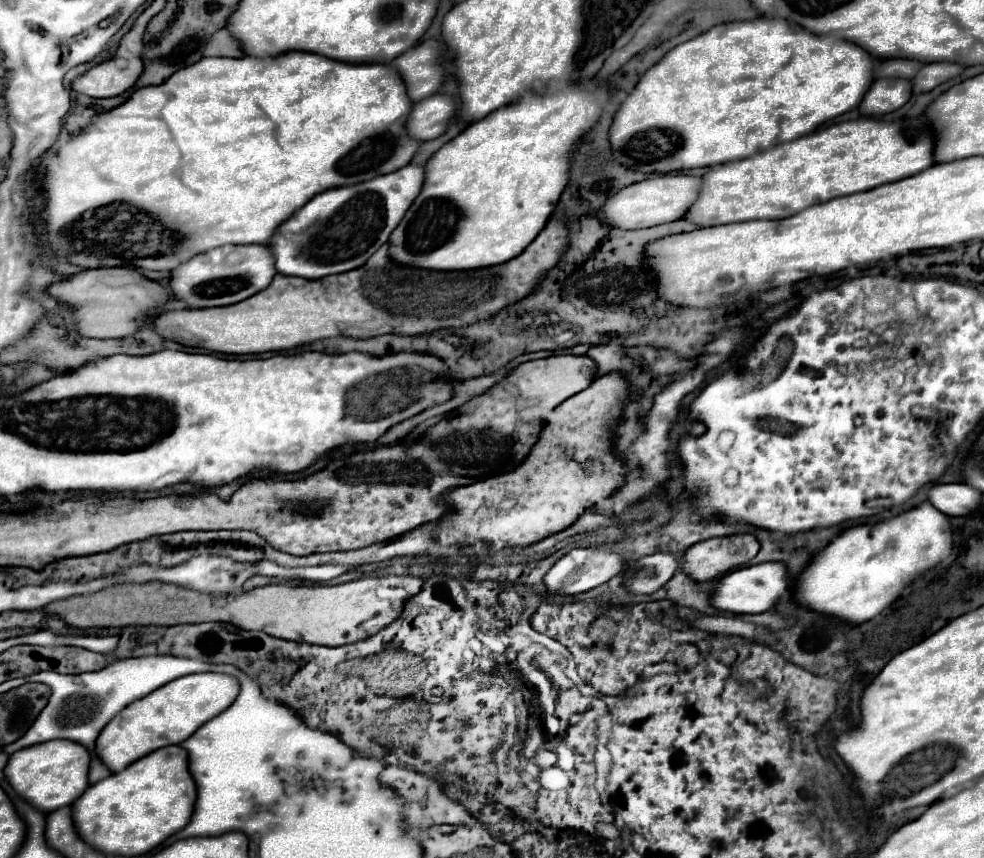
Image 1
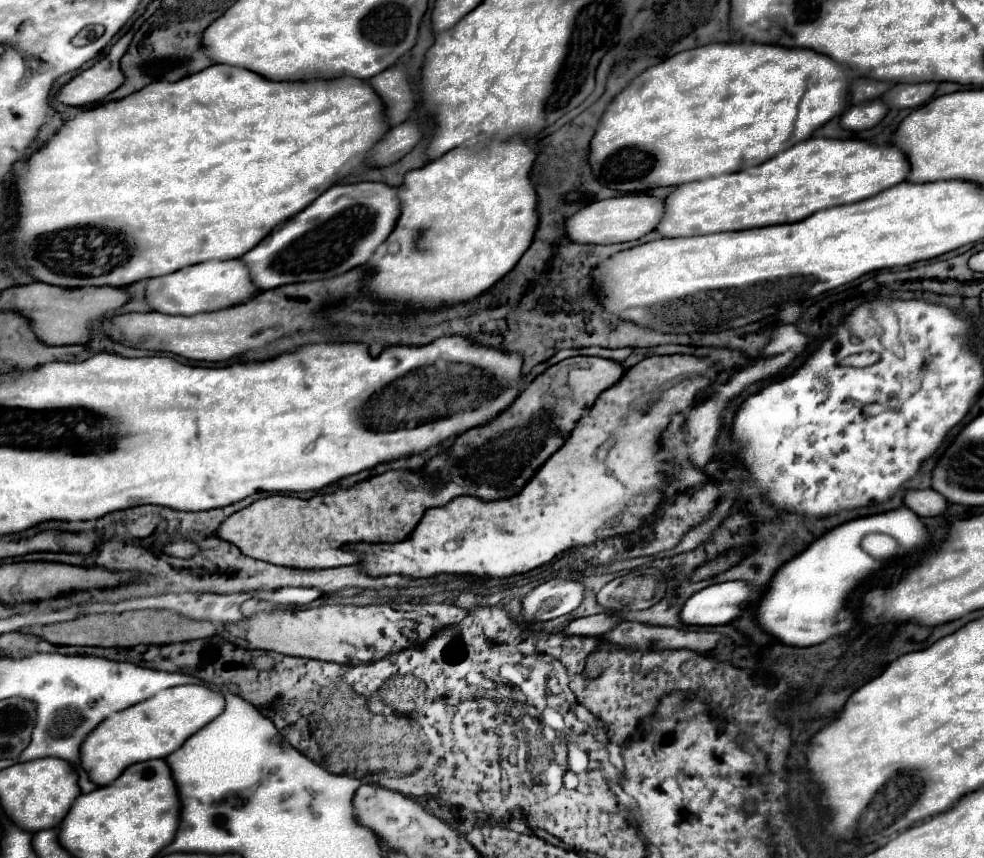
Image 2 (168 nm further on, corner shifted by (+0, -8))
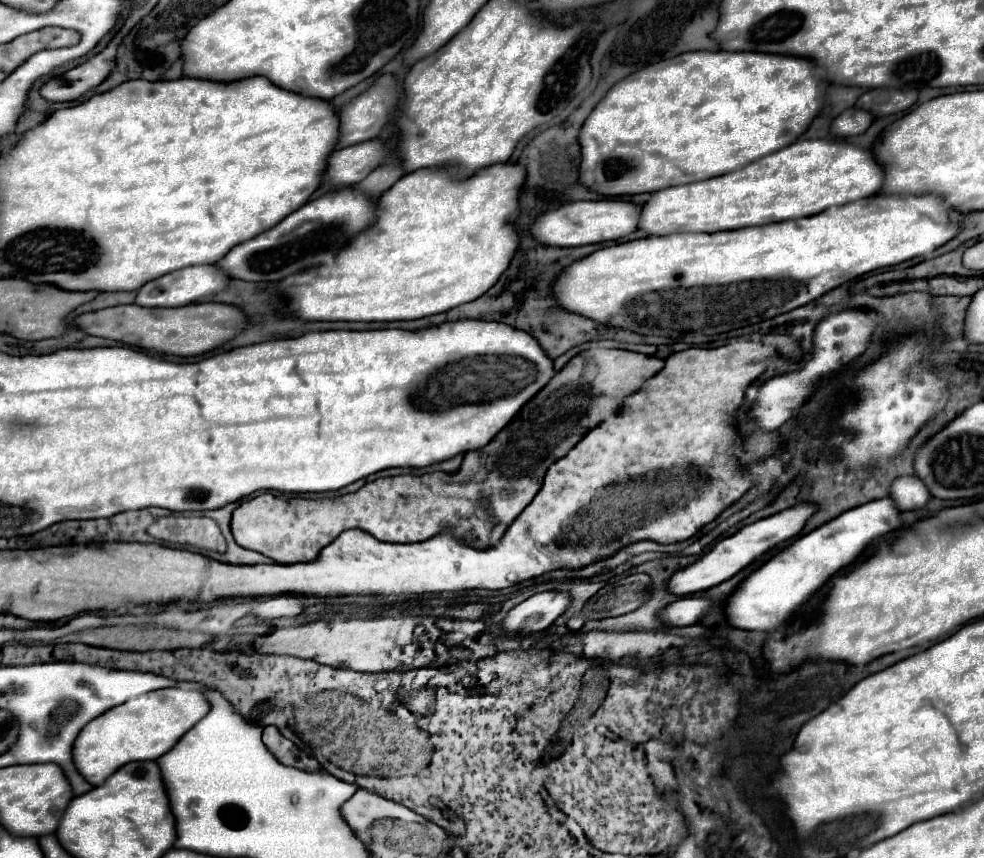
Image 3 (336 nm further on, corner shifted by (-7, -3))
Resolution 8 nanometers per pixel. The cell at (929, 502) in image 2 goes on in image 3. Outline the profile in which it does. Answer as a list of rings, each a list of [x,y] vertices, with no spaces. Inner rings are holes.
[[[901,476],[895,478],[893,484],[889,486],[889,498],[893,498],[897,510],[905,512],[923,508],[931,498],[931,494],[917,476]]]

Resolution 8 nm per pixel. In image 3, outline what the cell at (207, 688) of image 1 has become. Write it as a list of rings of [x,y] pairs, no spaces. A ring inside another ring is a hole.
[[[165,688],[133,698],[97,716],[79,732],[73,742],[75,768],[91,786],[103,784],[117,768],[127,762],[157,760],[159,756],[169,752],[169,748],[173,748],[177,740],[207,712],[209,704],[205,696],[197,690]]]

